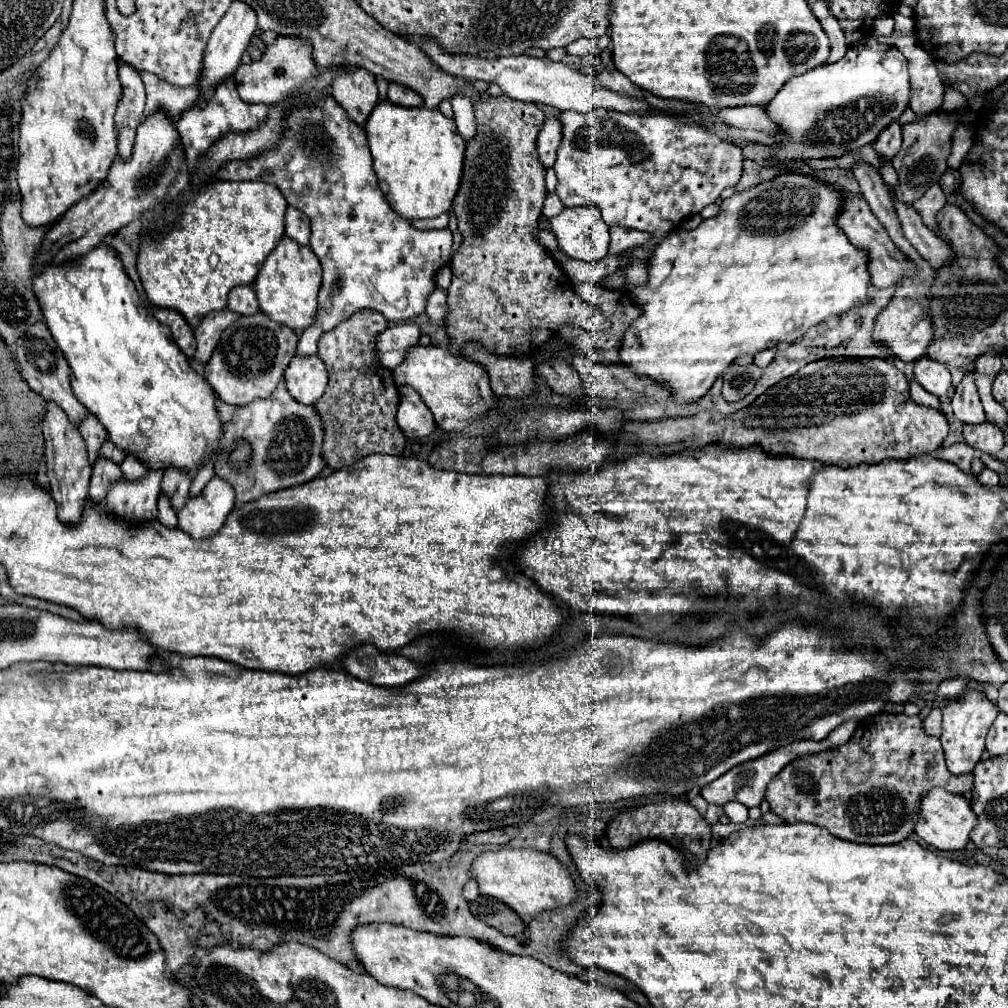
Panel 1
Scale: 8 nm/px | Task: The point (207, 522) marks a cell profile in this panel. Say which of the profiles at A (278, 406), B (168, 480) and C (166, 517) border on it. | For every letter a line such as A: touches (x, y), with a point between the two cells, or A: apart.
A: touches (231, 485)
B: touches (185, 505)
C: touches (177, 519)

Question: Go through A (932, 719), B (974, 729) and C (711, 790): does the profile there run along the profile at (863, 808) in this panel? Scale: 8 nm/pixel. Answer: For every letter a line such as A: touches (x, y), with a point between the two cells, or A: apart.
A: touches (926, 733)
B: touches (945, 762)
C: touches (806, 755)

